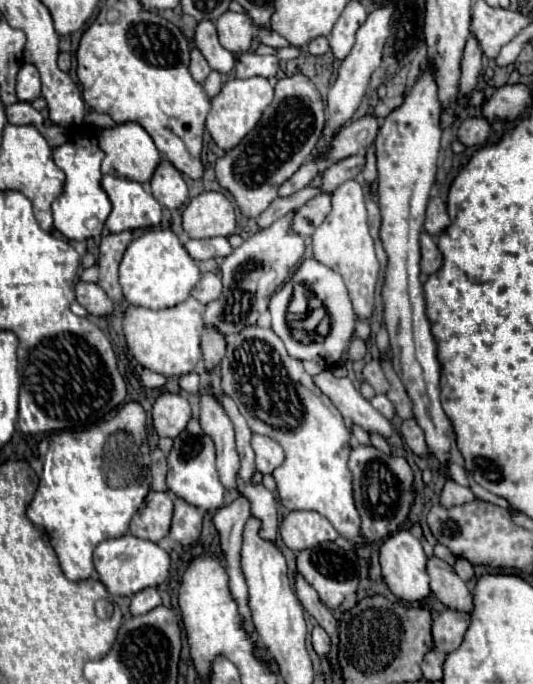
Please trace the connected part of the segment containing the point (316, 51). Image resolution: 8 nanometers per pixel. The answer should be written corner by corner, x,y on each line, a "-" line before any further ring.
316,37
316,39
312,39
308,43
308,53
312,53
312,55
324,55
328,49
330,47
328,47
328,39
326,37

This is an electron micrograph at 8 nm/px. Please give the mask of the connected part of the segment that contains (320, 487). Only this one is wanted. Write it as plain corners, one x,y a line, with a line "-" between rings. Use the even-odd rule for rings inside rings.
246,327
226,347
220,361
220,377
222,391
234,399
252,433
274,439
286,453
284,463
272,473
280,503
290,511
316,511
324,515
342,537
352,543
364,543
352,497
352,473
346,465
350,433
342,415
316,387
302,367
302,361
286,353
282,339
272,329

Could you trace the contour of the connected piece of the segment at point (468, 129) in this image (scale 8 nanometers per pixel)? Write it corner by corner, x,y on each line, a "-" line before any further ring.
472,117
462,121
462,125
458,127
458,141
462,141
466,147
484,145
488,139
488,131
490,125
484,117

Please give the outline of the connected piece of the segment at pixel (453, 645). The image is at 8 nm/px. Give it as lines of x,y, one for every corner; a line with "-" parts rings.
456,609
442,611
432,625
432,637
434,637
436,649
444,653
458,649
468,629
468,623
470,623
470,617
464,611
456,611

